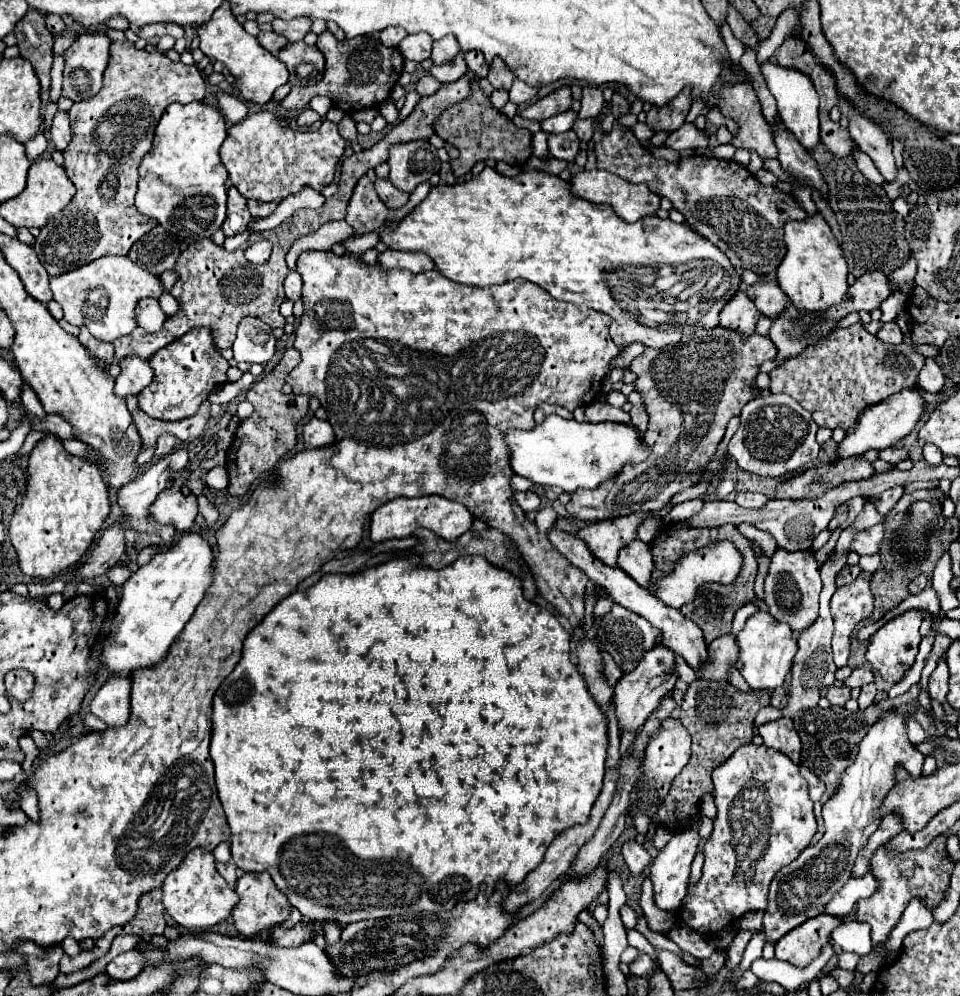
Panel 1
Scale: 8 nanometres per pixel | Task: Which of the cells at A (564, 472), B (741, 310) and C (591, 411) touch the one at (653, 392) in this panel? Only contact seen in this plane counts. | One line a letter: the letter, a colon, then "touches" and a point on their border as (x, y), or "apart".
A: touches (621, 469)
B: touches (736, 332)
C: apart

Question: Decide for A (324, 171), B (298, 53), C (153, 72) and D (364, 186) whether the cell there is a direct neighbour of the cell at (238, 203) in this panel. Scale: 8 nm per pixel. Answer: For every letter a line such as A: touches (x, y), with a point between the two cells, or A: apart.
A: touches (238, 191)
B: apart
C: apart
D: apart

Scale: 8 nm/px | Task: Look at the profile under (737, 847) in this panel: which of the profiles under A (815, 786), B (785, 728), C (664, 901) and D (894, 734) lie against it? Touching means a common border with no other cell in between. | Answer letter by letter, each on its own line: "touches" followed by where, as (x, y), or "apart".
A: touches (807, 784)
B: touches (782, 753)
C: touches (682, 901)
D: touches (779, 871)

